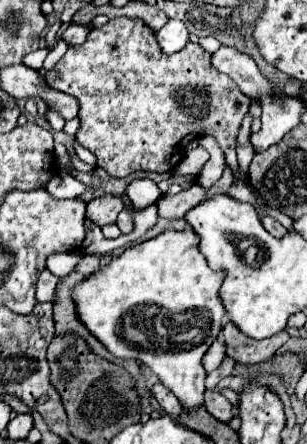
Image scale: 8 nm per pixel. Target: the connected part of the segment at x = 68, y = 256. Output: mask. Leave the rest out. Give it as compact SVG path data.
M55 252L47 258L47 270L59 278L65 278L67 274L71 274L75 270L79 258L81 258L81 254L77 254L77 252Z

